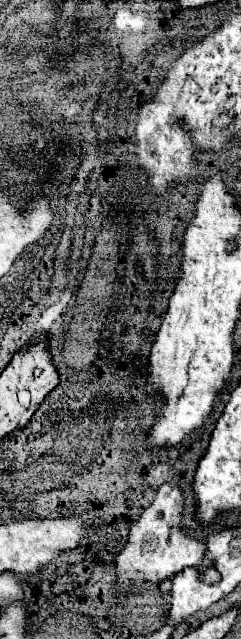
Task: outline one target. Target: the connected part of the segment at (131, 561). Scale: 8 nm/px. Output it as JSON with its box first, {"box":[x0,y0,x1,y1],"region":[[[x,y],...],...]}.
{"box":[116,479,220,589],"region":[[[172,479],[164,483],[158,493],[154,505],[142,511],[140,519],[130,527],[130,537],[122,553],[116,557],[118,581],[116,587],[126,589],[136,583],[150,583],[160,585],[162,579],[174,577],[182,567],[194,567],[200,573],[204,583],[218,583],[220,573],[212,563],[204,563],[206,553],[206,539],[198,539],[194,535],[184,533],[182,517],[184,517],[184,495],[182,495],[182,481]]]}

